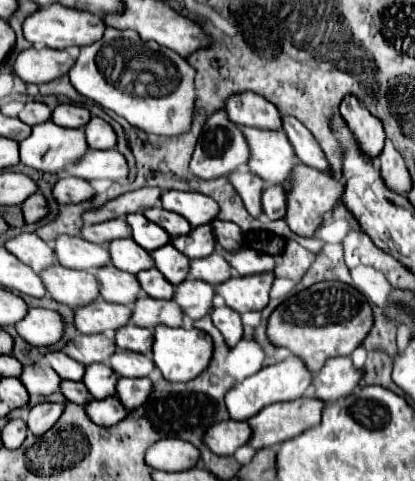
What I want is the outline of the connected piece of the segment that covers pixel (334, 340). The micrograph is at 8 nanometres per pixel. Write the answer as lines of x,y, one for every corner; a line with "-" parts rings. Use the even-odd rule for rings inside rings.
319,282
281,304
269,318
267,334
275,346
289,348
311,372
317,372
325,360
349,356
355,348
359,348
371,328
371,304
359,290
345,282

